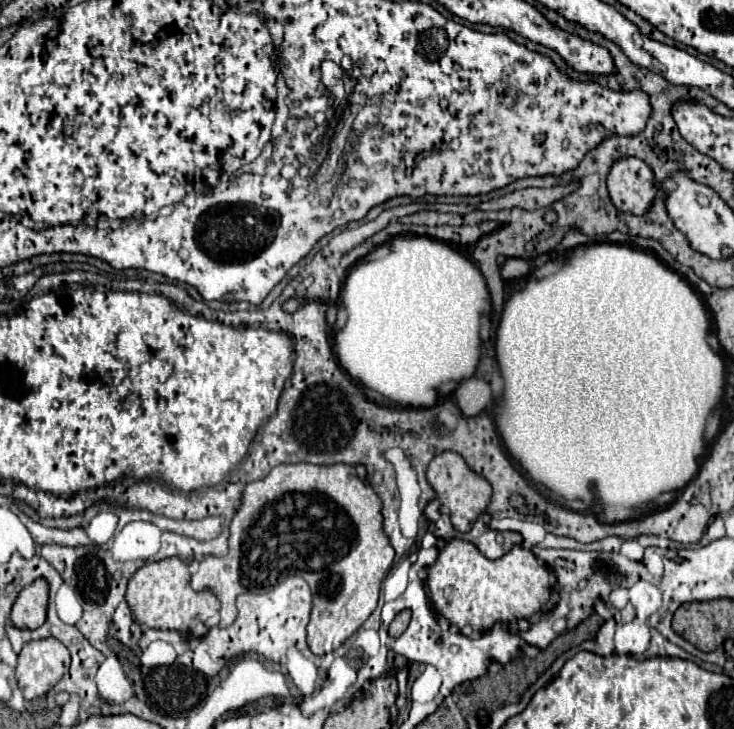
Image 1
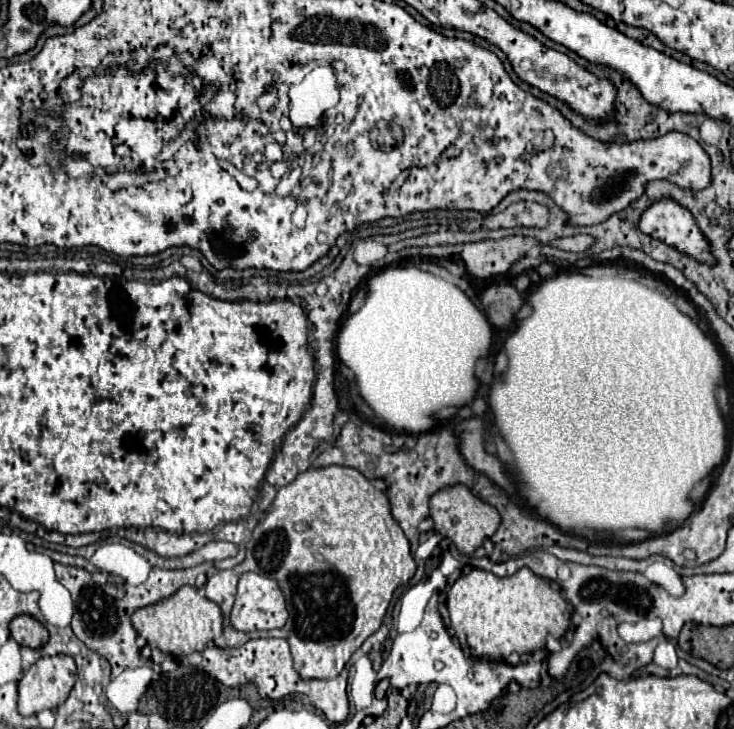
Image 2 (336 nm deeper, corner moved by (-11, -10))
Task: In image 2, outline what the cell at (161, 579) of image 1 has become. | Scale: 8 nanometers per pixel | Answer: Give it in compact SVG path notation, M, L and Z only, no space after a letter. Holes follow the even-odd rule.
M181 587L171 597L137 609L131 615L131 623L137 629L141 637L147 639L147 643L157 645L163 653L169 655L191 655L193 651L205 649L215 637L221 635L221 623L223 615L217 603L209 601L207 597L201 597L195 587Z

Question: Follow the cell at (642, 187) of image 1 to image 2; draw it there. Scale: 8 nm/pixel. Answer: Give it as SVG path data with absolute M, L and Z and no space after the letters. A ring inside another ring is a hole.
M659 199L649 205L641 215L639 229L697 261L713 263L709 243L701 235L691 211L675 203L675 199Z

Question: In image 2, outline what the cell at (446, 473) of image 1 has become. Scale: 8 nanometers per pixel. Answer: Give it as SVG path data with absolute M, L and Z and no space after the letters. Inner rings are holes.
M451 485L439 489L431 497L429 509L431 509L431 519L435 521L435 531L439 531L445 537L451 537L457 549L465 555L471 555L475 549L479 549L483 539L491 537L501 521L499 511L489 503L481 501L479 497L475 497L467 485Z

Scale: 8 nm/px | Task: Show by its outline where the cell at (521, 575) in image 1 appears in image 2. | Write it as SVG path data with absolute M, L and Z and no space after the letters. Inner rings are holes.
M529 567L519 569L511 577L497 577L485 569L471 569L449 589L447 609L451 629L465 655L491 655L497 659L505 659L511 653L533 653L545 647L547 635L563 637L571 619L561 591L543 577L537 577Z

